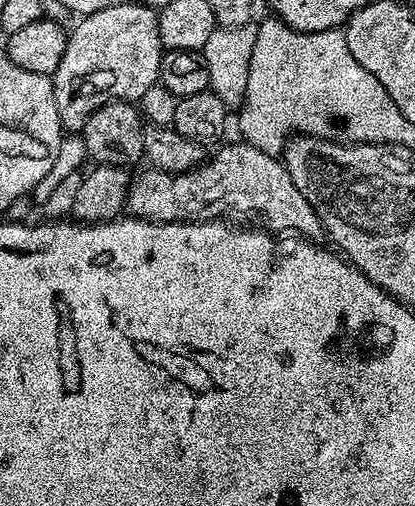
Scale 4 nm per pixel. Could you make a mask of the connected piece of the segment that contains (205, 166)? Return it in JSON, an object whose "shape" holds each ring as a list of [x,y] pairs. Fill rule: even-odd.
{"shape":[[[236,141],[237,143],[222,142],[216,148],[217,152],[210,154],[205,162],[198,163],[196,167],[190,171],[159,171],[156,169],[148,169],[142,175],[134,174],[129,184],[129,191],[125,194],[124,210],[128,212],[134,219],[147,219],[150,223],[208,223],[210,221],[224,221],[230,225],[244,225],[246,228],[261,228],[270,233],[292,233],[297,237],[304,237],[310,241],[317,241],[322,238],[323,228],[319,217],[315,213],[315,209],[311,205],[311,201],[307,201],[307,197],[303,197],[303,193],[299,193],[295,181],[291,181],[291,173],[285,168],[284,162],[276,155],[268,155],[263,153],[261,149],[255,149],[255,145],[244,141]]]}

